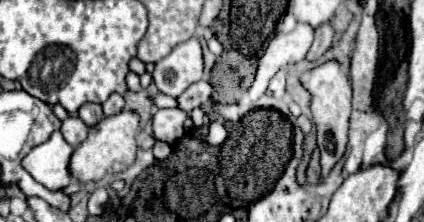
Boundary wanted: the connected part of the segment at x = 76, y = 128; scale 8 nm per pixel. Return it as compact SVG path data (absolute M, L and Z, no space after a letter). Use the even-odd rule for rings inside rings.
M68 116L64 122L62 122L62 134L64 134L64 140L68 142L68 144L72 144L72 146L78 146L80 142L84 142L86 140L86 136L88 136L88 126L84 124L84 120L82 118L72 118L72 116Z

